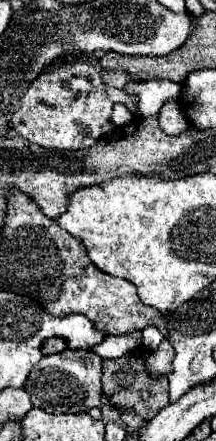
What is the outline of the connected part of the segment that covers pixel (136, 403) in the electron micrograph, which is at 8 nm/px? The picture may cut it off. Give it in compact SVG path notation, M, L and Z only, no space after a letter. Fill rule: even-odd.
M135 348L131 352L127 352L125 356L117 358L117 360L103 360L103 394L107 396L107 400L119 408L121 412L131 412L137 416L141 416L143 420L151 420L161 408L169 406L169 394L167 394L167 380L151 380L147 378L147 368L145 368L145 358L151 354L149 348ZM143 392L149 392L149 398L143 398Z

